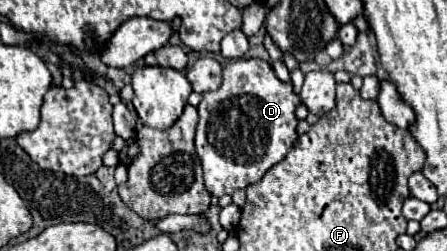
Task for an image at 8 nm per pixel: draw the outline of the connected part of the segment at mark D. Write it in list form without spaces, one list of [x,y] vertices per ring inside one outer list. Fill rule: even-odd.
[[[240,58],[230,60],[224,66],[222,86],[214,92],[202,94],[202,102],[198,104],[200,120],[196,128],[196,150],[204,168],[204,186],[212,196],[234,194],[236,190],[244,190],[250,184],[262,180],[262,176],[278,162],[282,162],[290,148],[298,142],[298,118],[296,108],[300,104],[300,96],[294,92],[290,82],[282,82],[272,66],[260,58]]]

